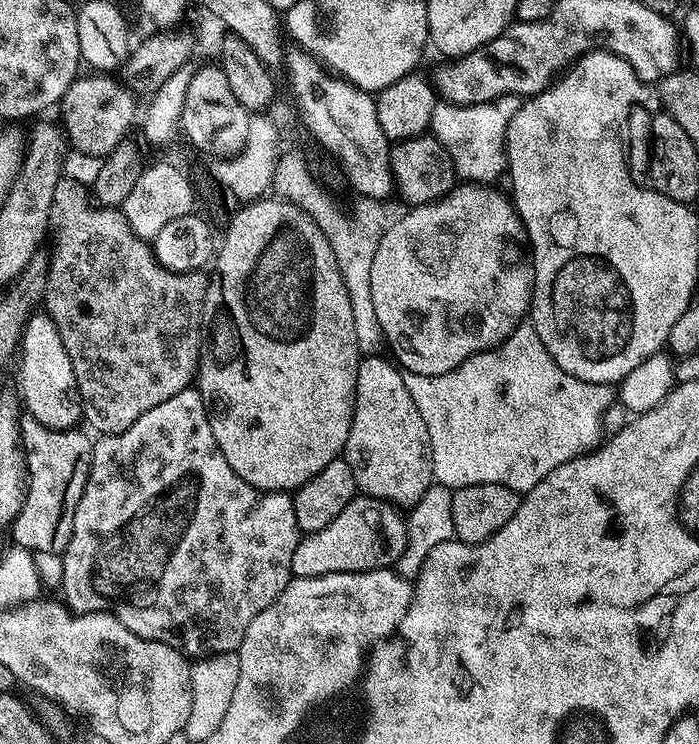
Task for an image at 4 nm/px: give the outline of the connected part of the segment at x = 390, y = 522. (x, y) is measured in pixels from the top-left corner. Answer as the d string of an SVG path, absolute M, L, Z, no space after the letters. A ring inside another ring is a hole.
M357 494L323 530L301 535L292 559L293 577L325 576L339 572L369 572L392 568L407 543L405 517L385 500Z

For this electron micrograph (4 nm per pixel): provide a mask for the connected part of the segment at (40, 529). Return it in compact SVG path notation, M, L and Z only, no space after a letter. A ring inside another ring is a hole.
M31 418L21 419L20 434L26 453L28 482L24 505L10 529L10 536L19 547L27 548L33 554L39 552L63 553L70 542L74 526L74 510L92 461L93 437L87 431L53 430L42 426Z

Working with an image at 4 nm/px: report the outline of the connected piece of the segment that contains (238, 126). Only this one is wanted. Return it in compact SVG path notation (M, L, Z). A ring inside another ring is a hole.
M200 66L190 81L180 116L179 127L188 135L189 142L208 156L234 157L246 146L249 119L250 114L242 102L238 102L238 98L234 98L230 91L230 81L224 71L218 66Z

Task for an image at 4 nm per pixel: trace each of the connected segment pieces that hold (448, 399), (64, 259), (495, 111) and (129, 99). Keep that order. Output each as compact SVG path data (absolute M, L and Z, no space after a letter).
M522 322L501 344L466 358L466 362L462 362L458 367L446 374L427 376L426 374L404 372L404 381L406 382L406 390L410 390L410 398L414 398L414 406L418 406L418 414L422 414L422 422L426 422L426 434L430 434L432 479L435 483L451 490L462 486L497 484L498 486L506 486L510 490L521 494L530 491L534 486L538 486L538 482L542 482L542 478L546 478L546 474L550 474L550 470L554 470L579 456L585 456L587 452L599 449L606 436L606 431L604 432L604 415L607 414L612 400L614 404L613 385L586 382L566 374L566 370L562 370L562 366L558 366L558 362L554 362L554 358L550 358L546 346L542 346L542 338L538 338L538 330L530 322Z
M61 178L58 186L54 186L54 202L50 202L48 227L52 248L50 247L48 256L48 277L42 308L62 338L62 346L66 346L66 354L70 354L70 366L74 366L76 389L80 392L80 407L86 424L88 420L89 426L87 427L96 434L117 436L119 432L125 432L127 428L134 426L134 422L138 422L138 418L142 418L146 410L154 410L154 406L166 402L166 398L174 398L174 394L186 390L195 381L202 351L204 299L210 290L210 284L204 277L203 271L175 272L162 266L156 260L153 245L147 240L138 238L138 234L134 234L130 222L126 222L123 211L119 207L101 207L100 204L94 202L89 189L79 184L75 178Z
M500 96L481 104L436 103L430 132L450 156L450 162L461 181L492 186L499 176L501 179L505 175L508 154L504 135L508 132L510 118L518 114L521 103L518 96Z
M88 74L92 76L81 75L73 80L72 85L66 90L66 94L60 99L58 111L60 111L59 123L62 125L62 131L66 137L67 143L73 149L87 156L99 156L105 158L111 154L120 143L129 135L132 123L137 123L138 112L136 116L137 97L133 96L123 83L116 81L108 74Z

